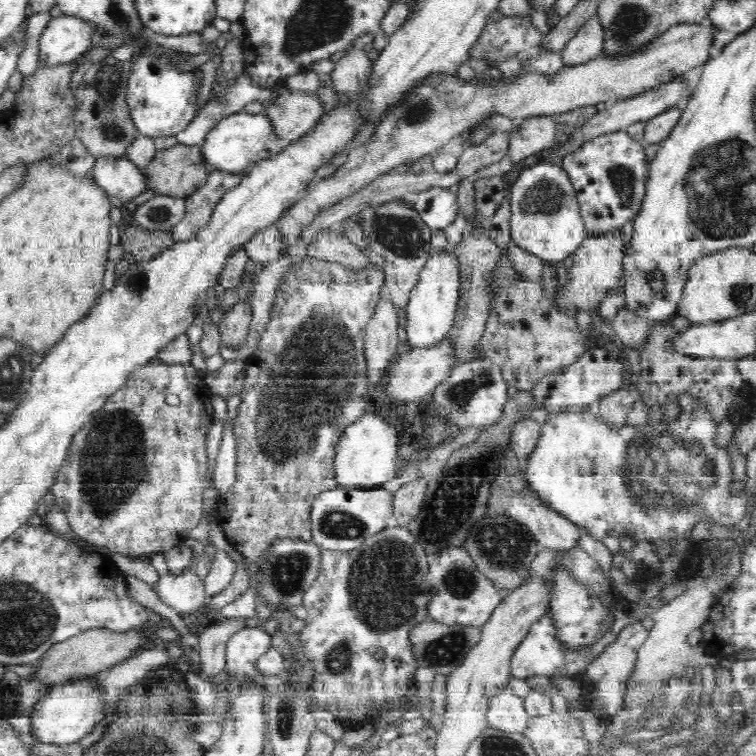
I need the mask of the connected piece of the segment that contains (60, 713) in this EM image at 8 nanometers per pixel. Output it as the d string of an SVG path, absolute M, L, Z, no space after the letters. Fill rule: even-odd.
M94 676L68 681L68 686L53 687L49 691L44 691L30 715L32 733L44 743L61 746L79 742L84 736L88 736L94 730L94 726L106 718L106 699L101 700L101 694L97 692L98 686L100 683Z

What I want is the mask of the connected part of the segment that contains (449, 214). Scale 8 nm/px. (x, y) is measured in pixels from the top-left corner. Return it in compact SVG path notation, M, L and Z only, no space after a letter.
M434 187L419 192L413 198L414 208L421 219L433 230L444 230L457 214L457 195L444 187Z

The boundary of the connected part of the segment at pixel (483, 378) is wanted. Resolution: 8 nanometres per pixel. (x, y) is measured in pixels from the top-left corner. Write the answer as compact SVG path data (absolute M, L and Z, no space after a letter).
M485 358L452 368L448 378L437 384L431 394L437 408L443 408L441 416L454 426L455 433L478 428L482 434L486 428L492 428L502 418L509 399L508 383L504 381L500 368Z

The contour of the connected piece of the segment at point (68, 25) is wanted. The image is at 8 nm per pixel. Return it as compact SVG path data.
M74 15L52 17L39 39L39 62L47 68L72 64L92 46L96 27Z

